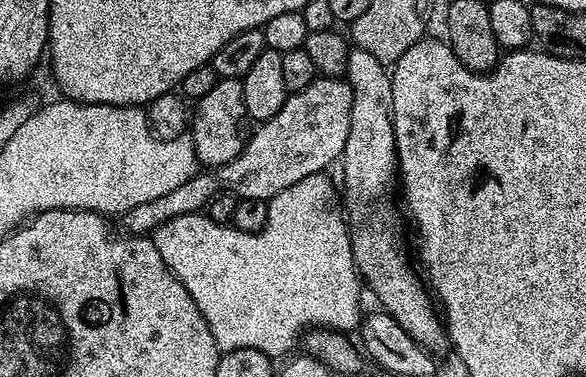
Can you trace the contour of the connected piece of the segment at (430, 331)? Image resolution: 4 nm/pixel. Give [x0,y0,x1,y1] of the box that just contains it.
[341,48,448,355]

